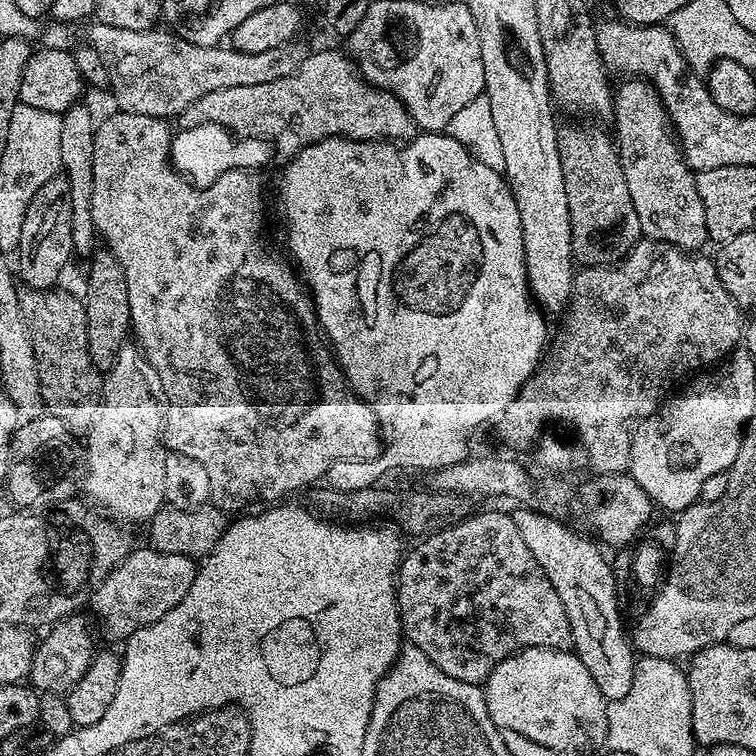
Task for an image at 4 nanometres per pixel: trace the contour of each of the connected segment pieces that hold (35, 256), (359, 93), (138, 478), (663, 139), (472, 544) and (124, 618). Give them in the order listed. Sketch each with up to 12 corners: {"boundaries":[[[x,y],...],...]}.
{"boundaries":[[[67,176],[32,196],[18,276],[55,288],[74,256]],[[343,51],[180,113],[294,158],[331,136],[404,142],[404,103]],[[137,345],[103,377],[87,499],[125,525],[165,507],[165,409]],[[646,80],[615,85],[611,119],[640,231],[709,243],[696,173]],[[507,511],[425,535],[400,627],[483,685],[572,648],[566,606]],[[133,547],[92,593],[127,642],[194,586],[191,556]]]}

